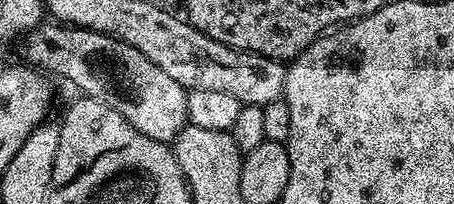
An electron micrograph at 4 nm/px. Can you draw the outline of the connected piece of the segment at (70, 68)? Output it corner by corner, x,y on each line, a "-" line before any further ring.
44,22
31,29
22,44
26,63
40,71
67,78
82,95
105,102
146,137
167,144
174,141
188,123
188,91
178,86
165,70
158,69
145,54
118,37
87,28

